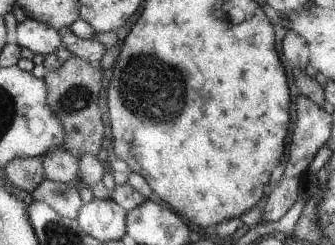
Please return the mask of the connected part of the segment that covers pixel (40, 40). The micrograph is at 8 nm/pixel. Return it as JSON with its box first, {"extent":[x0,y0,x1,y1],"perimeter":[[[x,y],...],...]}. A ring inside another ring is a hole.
{"extent":[16,17,64,55],"perimeter":[[[28,17],[18,23],[16,31],[17,44],[30,49],[34,55],[54,54],[64,45],[59,30]]]}

